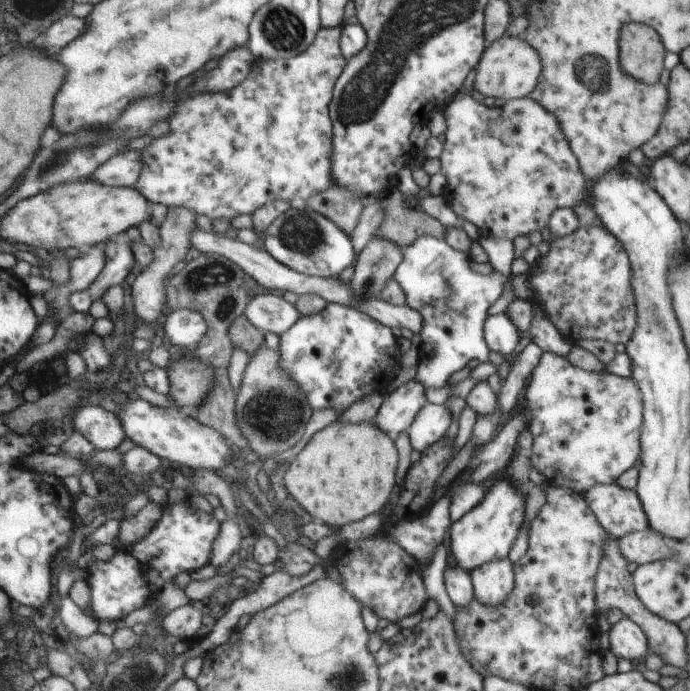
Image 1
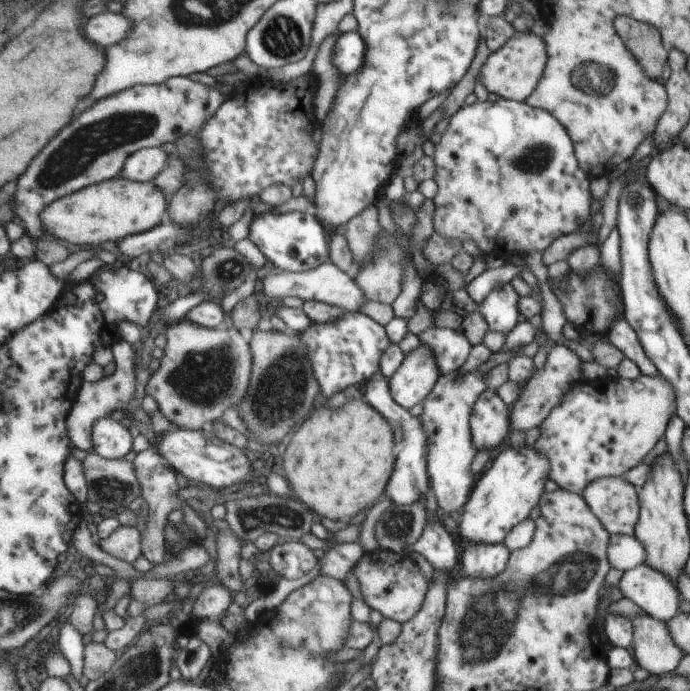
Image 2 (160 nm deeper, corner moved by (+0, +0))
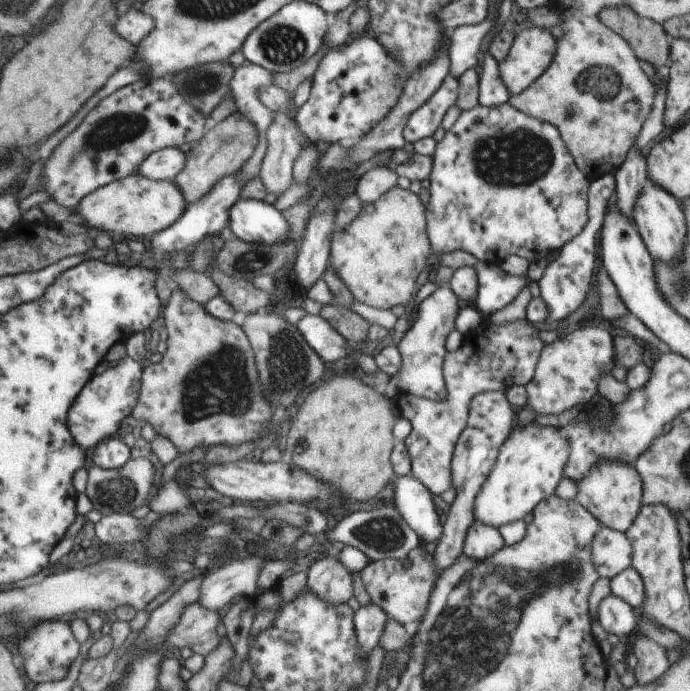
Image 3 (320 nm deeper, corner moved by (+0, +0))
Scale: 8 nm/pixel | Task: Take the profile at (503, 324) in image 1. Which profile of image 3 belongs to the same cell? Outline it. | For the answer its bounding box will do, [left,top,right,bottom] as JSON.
[474,261,528,315]

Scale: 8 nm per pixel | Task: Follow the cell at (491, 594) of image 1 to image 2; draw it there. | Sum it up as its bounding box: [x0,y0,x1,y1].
[460,542,510,579]

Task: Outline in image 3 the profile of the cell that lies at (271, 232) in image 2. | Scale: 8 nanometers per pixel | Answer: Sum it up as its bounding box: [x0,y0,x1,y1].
[229,198,289,245]

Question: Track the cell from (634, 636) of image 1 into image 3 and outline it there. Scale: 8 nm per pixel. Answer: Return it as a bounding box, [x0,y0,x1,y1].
[597,593,638,640]

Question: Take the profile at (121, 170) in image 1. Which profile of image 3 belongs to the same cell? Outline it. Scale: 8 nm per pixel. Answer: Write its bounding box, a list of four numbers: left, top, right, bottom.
[138,147,187,181]

